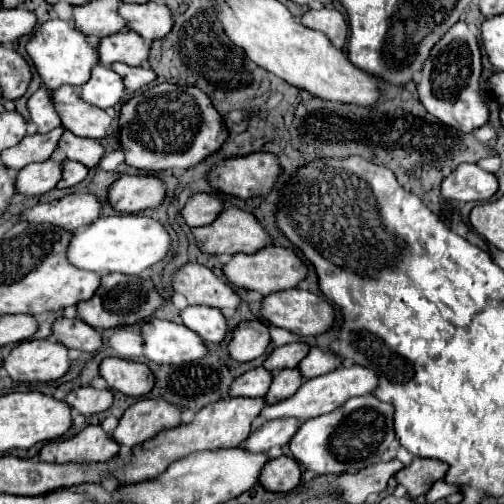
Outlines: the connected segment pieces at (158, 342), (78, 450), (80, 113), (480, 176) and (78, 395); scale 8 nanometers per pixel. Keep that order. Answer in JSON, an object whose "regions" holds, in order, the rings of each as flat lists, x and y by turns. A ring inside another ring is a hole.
{"regions":[[[149,319,141,323,141,337,143,355,153,363,181,365,201,359,207,353,207,347,197,333,173,321]],[[87,425,71,439,47,443,39,453,39,459,47,463,109,461,117,457,119,449,121,447,117,445,117,441,113,441,111,435,105,433,101,425]],[[61,85,59,89,51,91,51,101,61,117,61,125,73,135,89,139,103,139,107,135,111,117,103,109,81,101,75,87]],[[469,163,459,165,441,181,441,197,453,201,487,201,497,191,497,177]],[[79,387,67,393,65,403,77,409,81,415,93,415,107,411,113,403,113,395,109,389,93,389,93,387]]]}

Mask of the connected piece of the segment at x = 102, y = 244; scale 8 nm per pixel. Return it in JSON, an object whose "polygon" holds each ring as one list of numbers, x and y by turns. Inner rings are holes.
{"polygon":[[113,215,113,217,99,217,93,225,73,233,67,249,69,263,77,269,93,271,99,275,107,273,125,273,125,275,139,275,151,265,165,259,169,253,171,237,167,235,165,227,141,215]]}

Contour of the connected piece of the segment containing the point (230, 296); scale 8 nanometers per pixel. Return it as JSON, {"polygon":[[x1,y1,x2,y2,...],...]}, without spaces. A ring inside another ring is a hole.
{"polygon":[[187,263,177,269,171,275,171,287,175,293,181,293,189,305,207,305,217,309,239,307,239,297,231,285,199,263]]}

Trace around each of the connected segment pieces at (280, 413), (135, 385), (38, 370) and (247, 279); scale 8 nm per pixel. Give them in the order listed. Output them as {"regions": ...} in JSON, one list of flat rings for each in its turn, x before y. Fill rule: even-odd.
{"regions":[[[351,365,351,367,337,367,335,371,331,373,325,373,321,377,315,377,315,379,309,379,305,381,297,393,293,393,293,397,285,399,285,401,279,401,275,405,267,405,261,413,259,413,259,421,273,421,273,419,285,419,285,417,295,417,299,421,307,421,311,417,317,417,317,415,325,415,333,409,337,409,339,405,343,405,347,399,351,397,357,397,357,395,367,395,367,393,373,393,377,387,377,377,373,371,369,371,367,367,361,367,361,365]],[[107,357,99,365,99,375,107,381,109,389,129,397,145,397,153,389,153,373,143,363]],[[21,341,5,357,5,371,13,381,55,381,69,371,67,347,61,343]],[[267,245,263,249,259,249,253,255,245,255,245,253,237,253,231,257,231,261,227,265,223,265,223,275,227,277,227,281,235,287,241,289,253,289,259,291,261,295,267,293,275,293,275,291,283,291,283,289,291,289,295,287,299,281,303,281,307,277,307,265,291,251,285,247,275,247,275,245]]]}

